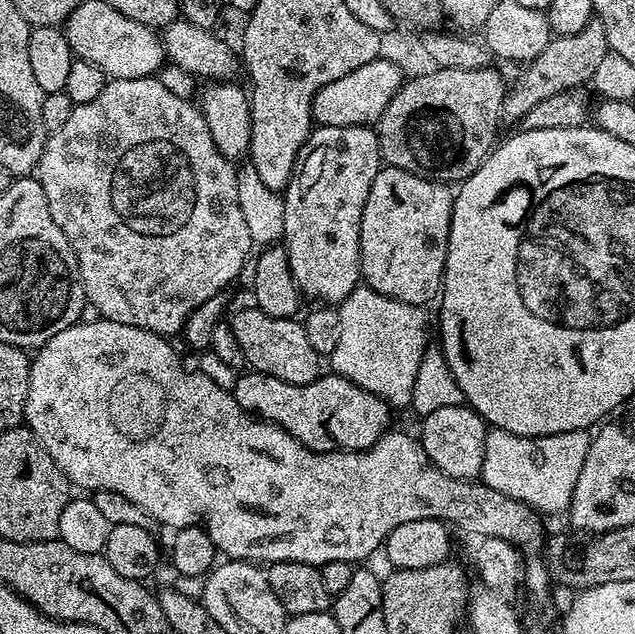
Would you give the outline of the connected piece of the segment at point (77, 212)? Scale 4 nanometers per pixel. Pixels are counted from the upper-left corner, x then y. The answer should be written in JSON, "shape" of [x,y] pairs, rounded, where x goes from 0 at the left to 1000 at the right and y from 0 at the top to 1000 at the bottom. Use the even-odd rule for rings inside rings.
{"shape":[[[246,120],[167,126],[162,144],[151,156],[143,156],[143,162],[117,166],[106,194],[99,194],[99,200],[82,205],[72,215],[68,244],[58,259],[55,278],[68,295],[68,308],[74,308],[80,345],[93,352],[99,371],[106,371],[106,383],[121,404],[121,424],[128,429],[134,473],[148,481],[154,495],[169,506],[255,528],[283,527],[291,517],[294,497],[301,497],[301,491],[307,491],[313,478],[326,478],[332,465],[362,454],[359,450],[378,434],[380,423],[386,418],[386,404],[391,402],[392,393],[400,391],[389,345],[376,326],[376,295],[369,256],[353,248],[345,232],[339,232],[339,219],[332,219],[332,207],[315,170],[302,158],[290,159],[282,156],[282,150],[269,150],[269,144],[263,144],[263,137],[257,137],[257,131],[250,131]]]}

